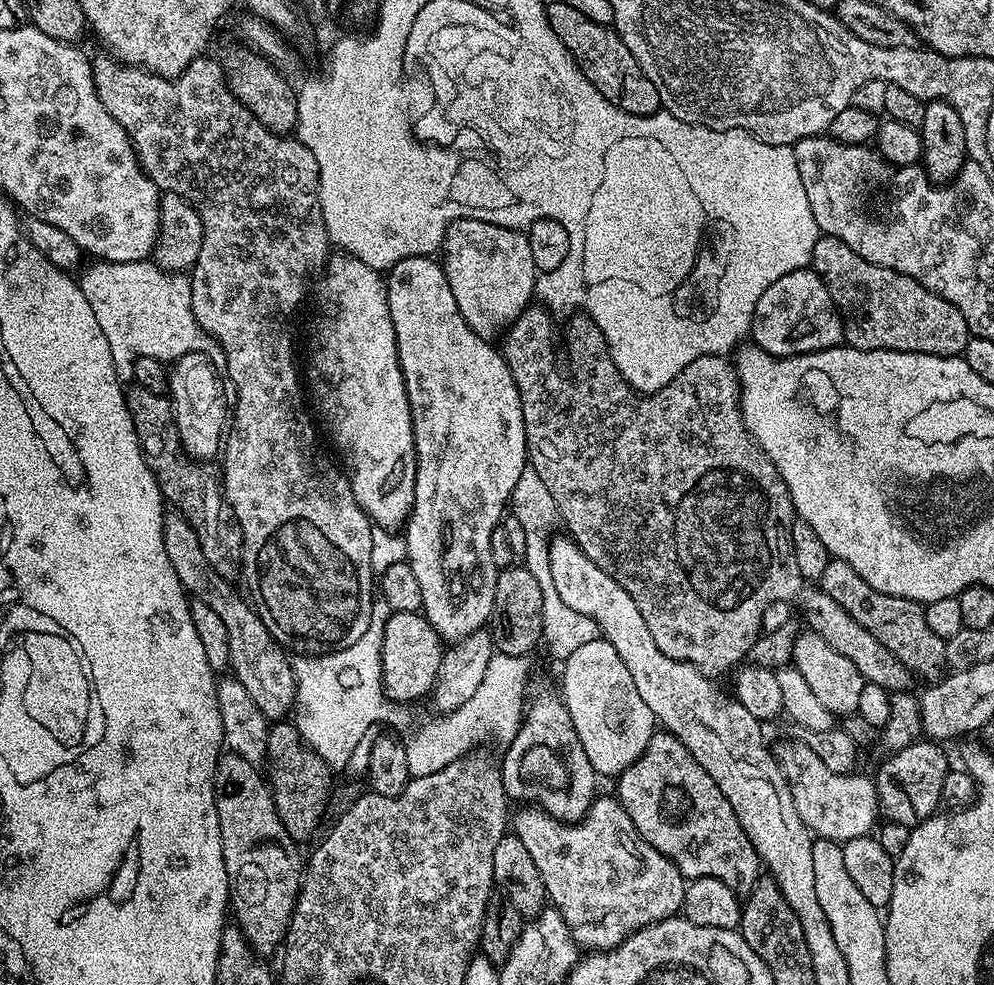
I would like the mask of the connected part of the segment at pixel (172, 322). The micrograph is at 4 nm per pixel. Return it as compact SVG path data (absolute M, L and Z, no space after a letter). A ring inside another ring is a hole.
M151 259L121 264L92 262L92 265L78 276L78 283L82 294L86 294L88 308L94 310L94 318L98 318L98 326L102 326L102 334L106 334L106 342L110 342L114 370L121 382L134 381L134 362L139 356L161 362L175 362L191 352L204 352L214 344L213 337L205 332L194 318L192 282L187 275L165 272Z

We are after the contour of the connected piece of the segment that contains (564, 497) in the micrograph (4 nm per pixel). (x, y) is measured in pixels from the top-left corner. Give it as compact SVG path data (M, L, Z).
M529 306L524 313L518 317L514 323L503 333L502 351L504 361L510 366L510 374L515 378L518 386L518 394L522 402L522 418L524 419L524 433L528 439L528 458L527 463L538 472L546 487L550 490L550 495L557 504L557 514L566 529L567 535L576 543L606 574L613 576L618 583L630 594L630 598L636 600L638 610L642 610L642 619L650 629L650 638L654 638L654 646L666 654L666 658L674 658L694 666L704 676L717 678L723 672L731 673L749 655L750 642L761 635L762 629L760 619L762 614L772 604L791 604L797 609L804 611L804 620L809 629L817 632L826 642L830 642L830 647L838 650L838 654L850 658L854 666L858 666L858 674L862 674L865 682L874 686L882 686L889 694L894 692L907 692L913 686L914 674L870 630L866 630L830 594L826 594L824 589L815 583L804 579L798 570L798 562L794 559L794 542L792 541L792 526L794 523L794 509L792 499L788 493L786 482L778 474L774 462L763 450L759 448L751 434L746 430L744 419L740 413L740 380L736 377L736 365L731 359L723 355L703 356L686 370L678 374L662 390L651 394L641 394L622 378L618 366L608 349L606 338L602 330L589 316L576 314L564 328L564 352L556 356L556 324L553 313L543 306Z

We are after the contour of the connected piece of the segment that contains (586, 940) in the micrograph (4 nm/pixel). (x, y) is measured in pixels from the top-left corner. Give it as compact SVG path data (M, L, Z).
M597 795L586 815L574 824L564 824L556 820L543 808L524 806L520 813L510 820L511 831L526 846L530 858L534 858L534 866L538 866L538 874L542 874L544 891L551 907L562 914L574 942L581 949L593 952L608 952L616 948L630 934L640 928L659 920L668 920L677 915L684 907L684 890L686 881L683 874L650 842L646 842L638 834L634 822L630 822L630 814L615 795Z

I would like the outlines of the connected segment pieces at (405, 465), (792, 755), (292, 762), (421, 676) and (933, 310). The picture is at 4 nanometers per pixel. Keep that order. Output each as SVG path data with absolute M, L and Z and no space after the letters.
M347 254L329 255L323 276L324 281L320 284L320 317L316 320L312 341L308 344L306 392L315 419L322 428L324 423L325 430L332 435L332 444L337 454L344 459L343 467L352 481L358 506L362 506L373 525L400 530L405 527L414 502L416 443L406 382L398 362L394 322L390 322L388 285L381 269L366 266L366 262Z
M806 742L775 745L774 755L785 776L789 778L791 796L798 816L815 837L843 844L852 838L867 836L873 831L880 811L876 784L869 775L860 776L861 773L858 772L835 774L827 769L815 748Z
M288 720L277 721L269 727L266 754L266 779L272 789L278 818L282 826L286 826L286 834L297 842L310 839L328 812L333 769L304 741L295 723Z
M393 612L382 634L382 682L384 694L399 702L427 697L436 685L438 670L444 660L445 645L420 612Z
M821 235L810 267L830 290L830 298L844 321L844 340L849 348L960 356L968 345L966 318L946 298L926 290L926 286L906 274L866 262L838 238Z

